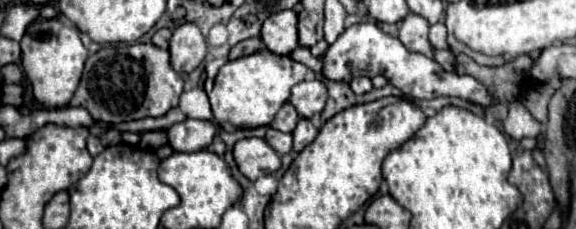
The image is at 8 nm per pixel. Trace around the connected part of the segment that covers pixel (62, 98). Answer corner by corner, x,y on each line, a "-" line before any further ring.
37,19
27,27
21,39
21,51
23,69
33,85
35,99
51,109
67,107
79,85
83,65
87,59
87,49
79,39
77,27
61,19

